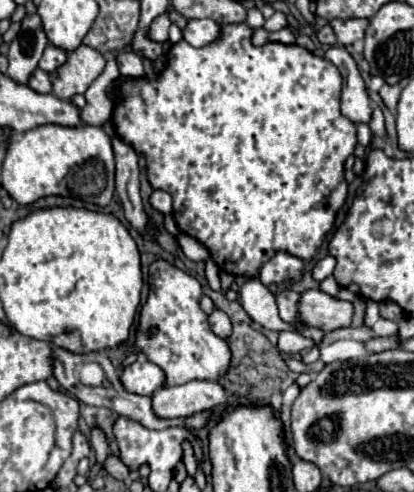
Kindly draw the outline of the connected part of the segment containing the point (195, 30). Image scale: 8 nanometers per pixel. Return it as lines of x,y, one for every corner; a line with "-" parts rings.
190,19
182,31
184,39
194,47
204,47
220,35
220,25
212,19

